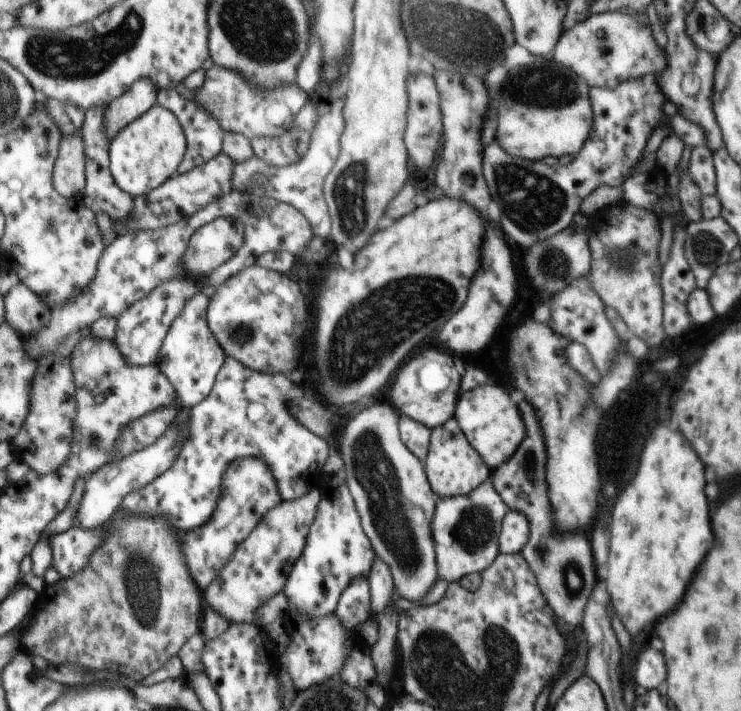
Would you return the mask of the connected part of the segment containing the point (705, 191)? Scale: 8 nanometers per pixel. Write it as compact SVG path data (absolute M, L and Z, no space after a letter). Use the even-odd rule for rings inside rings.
M706 145L696 146L691 153L688 174L703 196L716 194L716 172L713 153Z

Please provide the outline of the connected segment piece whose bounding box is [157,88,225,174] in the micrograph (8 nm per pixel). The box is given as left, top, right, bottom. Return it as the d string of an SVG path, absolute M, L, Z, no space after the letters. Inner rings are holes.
M181 88L172 90L159 89L157 104L168 108L172 114L176 114L176 118L178 118L186 136L187 149L180 166L178 166L177 174L188 172L197 166L203 165L204 162L212 160L222 152L225 132L222 130L220 123L211 114L208 114L207 110L200 108L198 103Z

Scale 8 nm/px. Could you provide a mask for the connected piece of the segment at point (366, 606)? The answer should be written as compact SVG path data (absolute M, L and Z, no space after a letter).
M352 578L344 594L340 594L338 606L333 612L348 630L363 624L373 615L371 592L367 578Z

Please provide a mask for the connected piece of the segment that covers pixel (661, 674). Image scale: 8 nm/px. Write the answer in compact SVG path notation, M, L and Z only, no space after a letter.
M644 650L638 658L636 658L636 666L634 666L634 682L644 686L644 688L658 689L658 686L666 680L666 666L664 666L664 658L662 652L658 650Z

